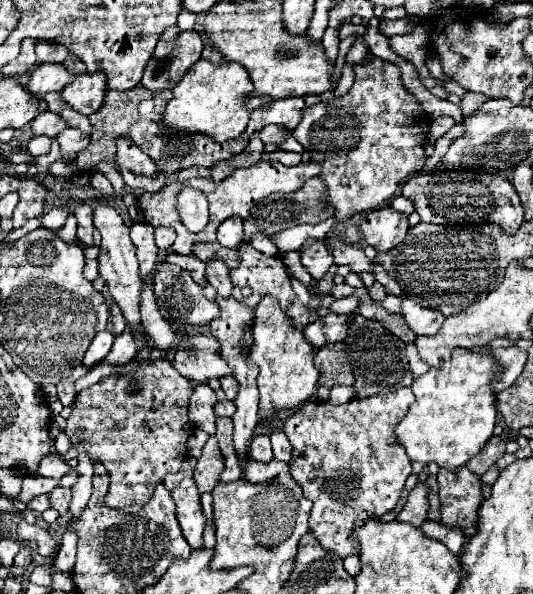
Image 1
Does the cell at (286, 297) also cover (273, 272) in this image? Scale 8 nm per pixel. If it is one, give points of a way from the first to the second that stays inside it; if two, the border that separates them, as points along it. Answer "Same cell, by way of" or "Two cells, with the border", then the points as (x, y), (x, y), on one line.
Same cell, by way of (286, 285)

